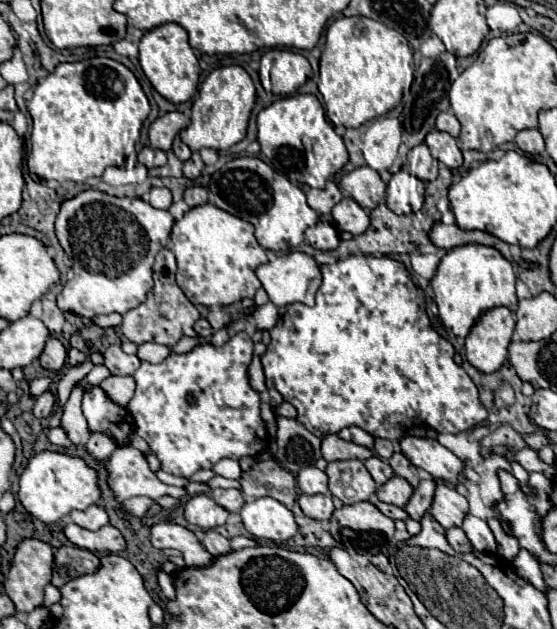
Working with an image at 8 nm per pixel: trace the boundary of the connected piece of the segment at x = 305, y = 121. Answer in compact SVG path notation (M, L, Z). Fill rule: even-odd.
M290 95L274 101L258 113L258 143L266 161L296 185L324 187L326 179L342 169L348 151L340 135L328 123L320 101L314 95Z

